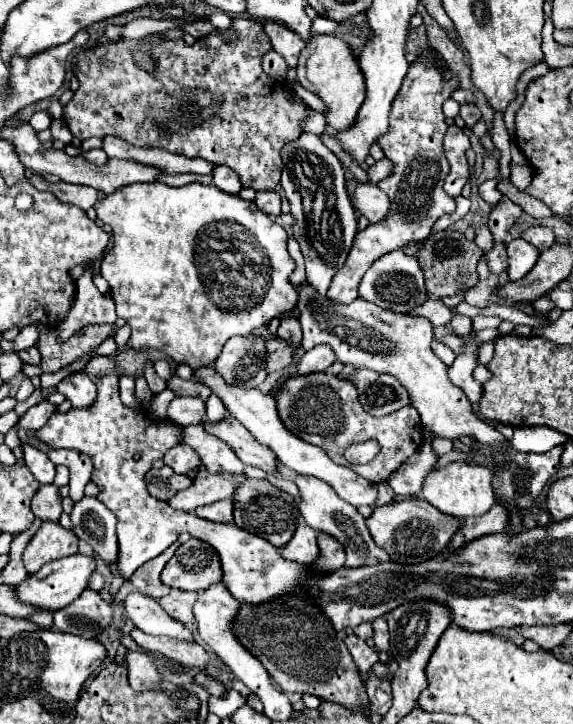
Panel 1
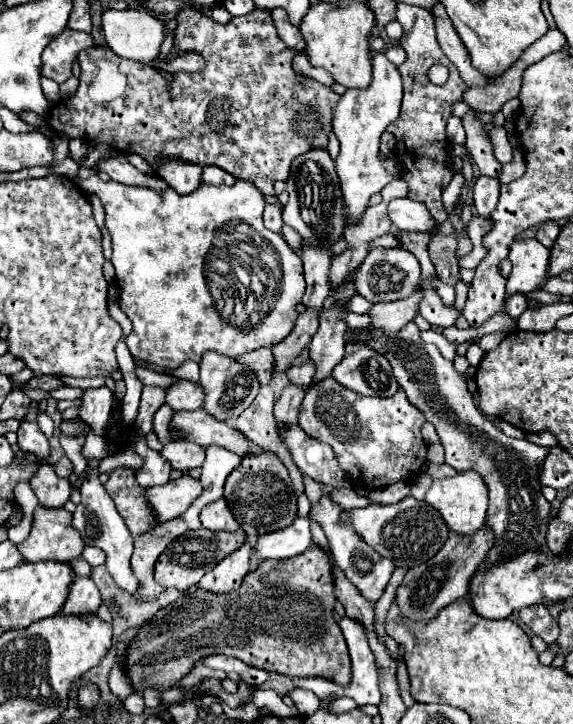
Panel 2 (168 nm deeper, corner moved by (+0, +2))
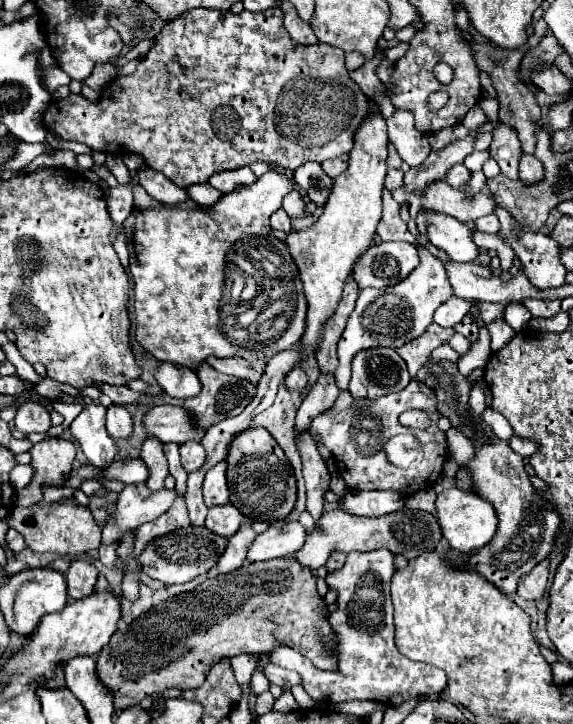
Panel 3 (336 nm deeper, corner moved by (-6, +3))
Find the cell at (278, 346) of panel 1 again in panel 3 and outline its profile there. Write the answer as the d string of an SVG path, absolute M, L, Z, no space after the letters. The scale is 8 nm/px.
M206 358L206 364L210 364L214 370L222 372L222 374L228 374L228 376L234 376L234 378L240 378L240 380L248 380L252 384L256 384L266 368L264 360L254 360L254 362L248 362L248 360L242 360L242 358Z

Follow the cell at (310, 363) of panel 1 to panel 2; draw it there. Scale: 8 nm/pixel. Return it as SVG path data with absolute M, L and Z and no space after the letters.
M306 359L306 361L292 365L288 369L288 379L296 385L302 385L302 387L310 385L314 381L314 375L316 375L316 365L314 365L312 359Z

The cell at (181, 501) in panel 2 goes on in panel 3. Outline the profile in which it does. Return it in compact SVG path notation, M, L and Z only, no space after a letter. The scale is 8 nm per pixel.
M128 484L116 498L114 512L102 526L102 544L118 542L126 530L134 530L144 522L156 520L174 502L176 490L150 492L144 484Z

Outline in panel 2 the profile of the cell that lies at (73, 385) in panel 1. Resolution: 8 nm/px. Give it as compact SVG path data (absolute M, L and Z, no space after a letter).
M108 387L86 389L80 405L80 419L86 421L96 435L104 435L108 413L112 411L112 391Z

